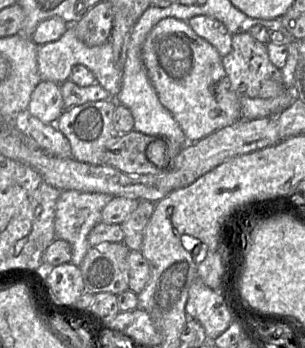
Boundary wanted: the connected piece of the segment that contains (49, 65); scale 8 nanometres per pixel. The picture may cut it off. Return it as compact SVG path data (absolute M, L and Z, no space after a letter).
M69 24L65 33L58 40L38 46L37 63L41 81L62 84L69 80L72 67L82 64L91 70L96 82L110 94L110 99L115 99L122 88L123 72L115 63L110 39L99 46L88 46L76 37L73 25Z

